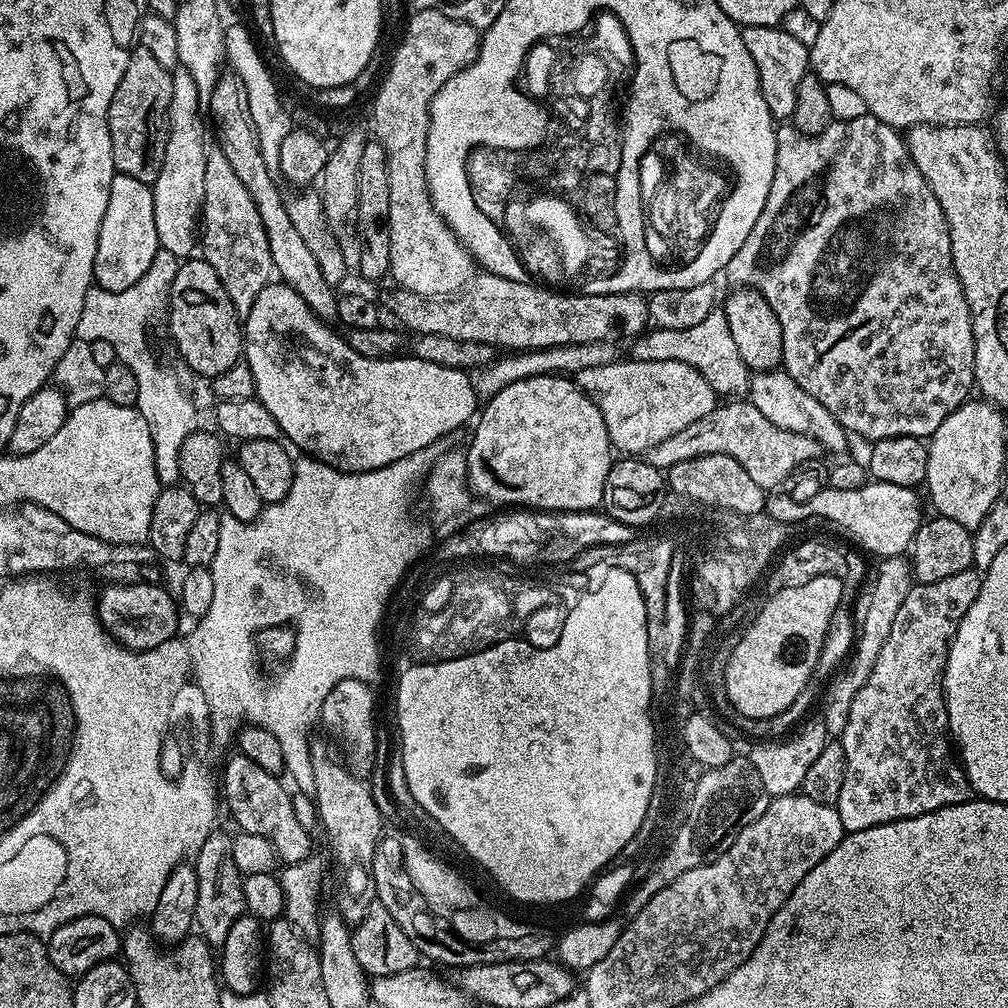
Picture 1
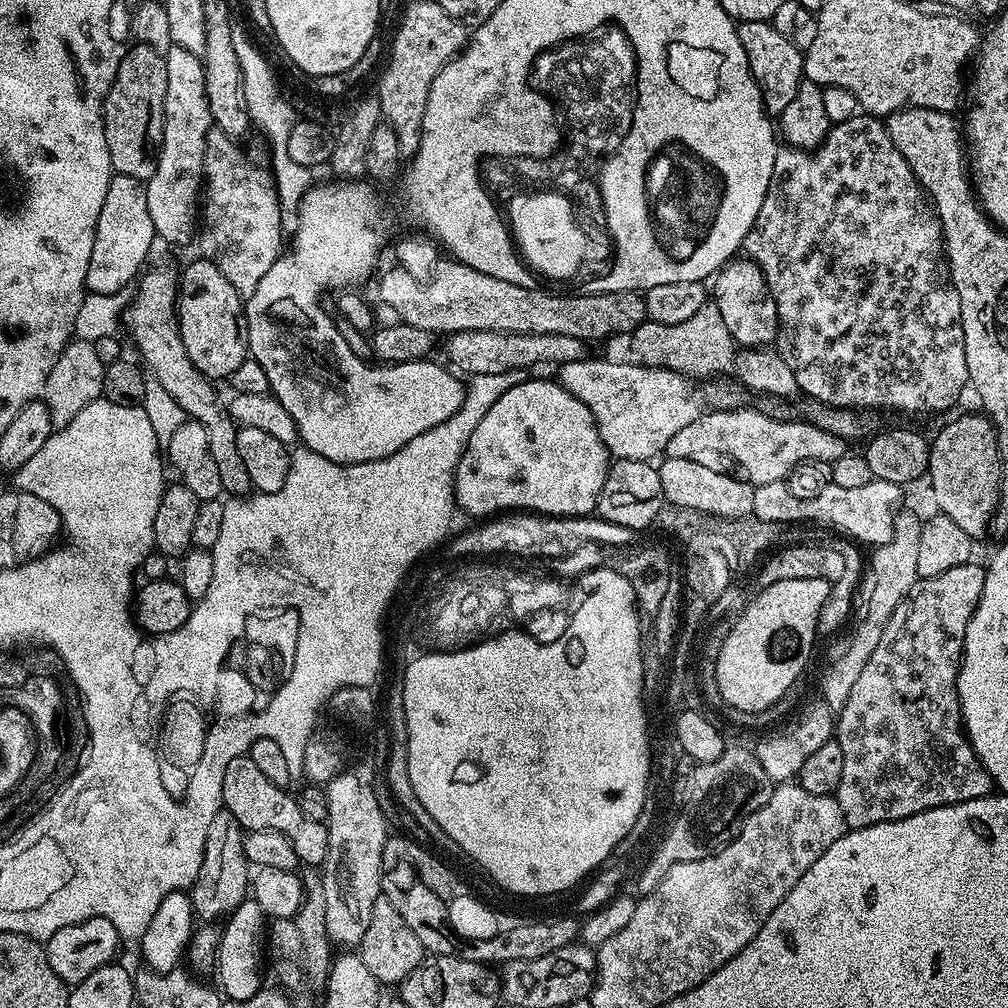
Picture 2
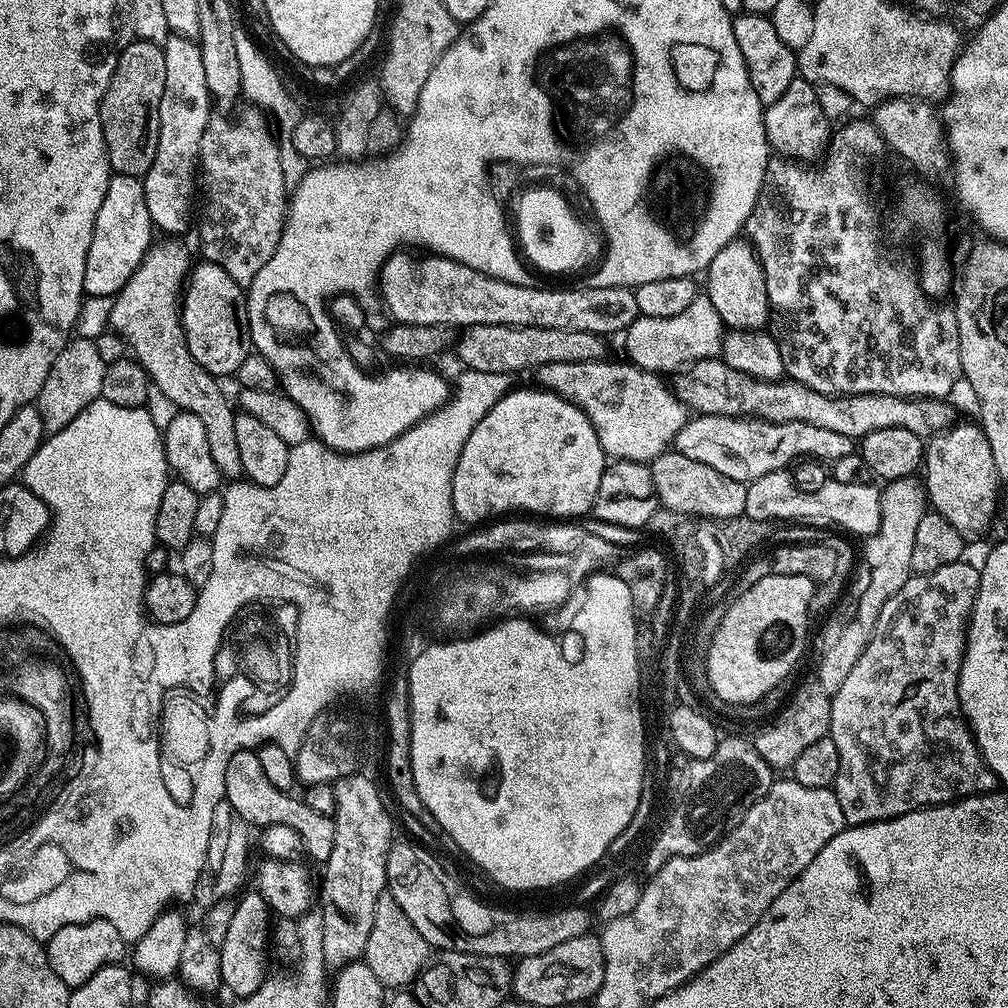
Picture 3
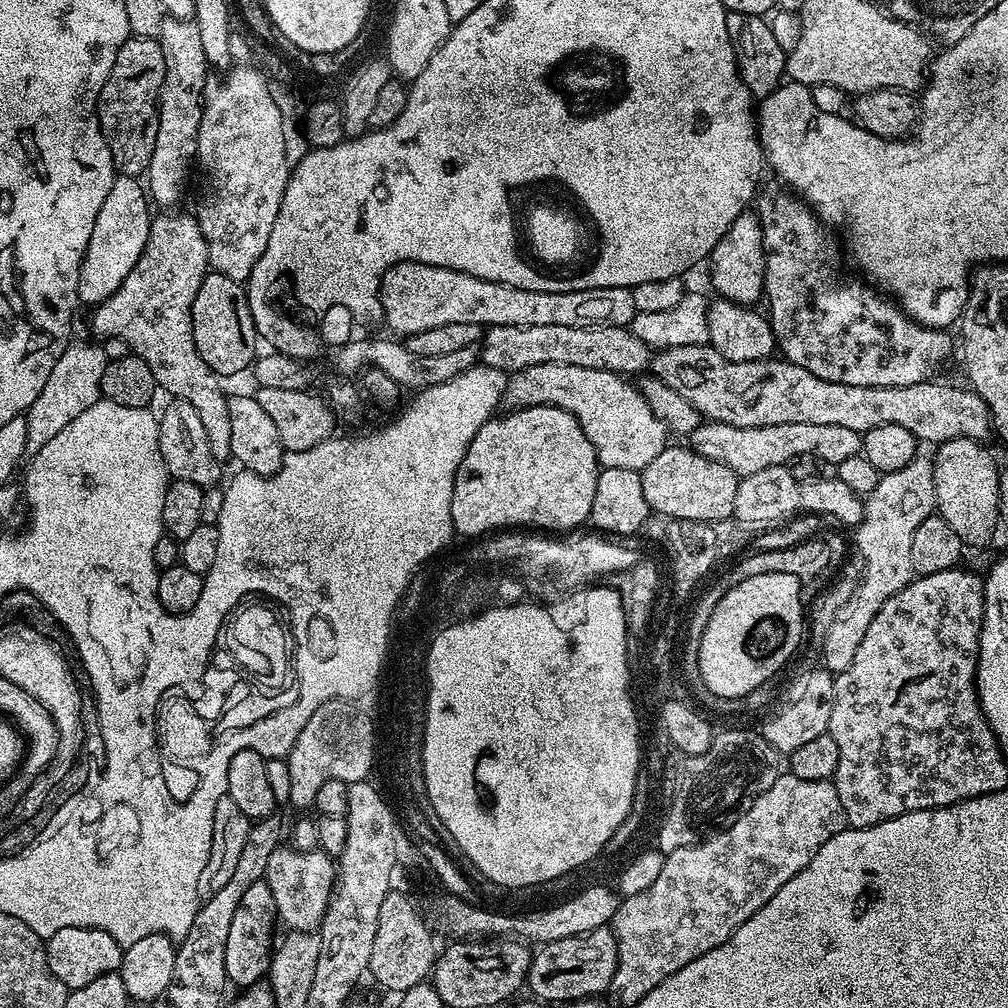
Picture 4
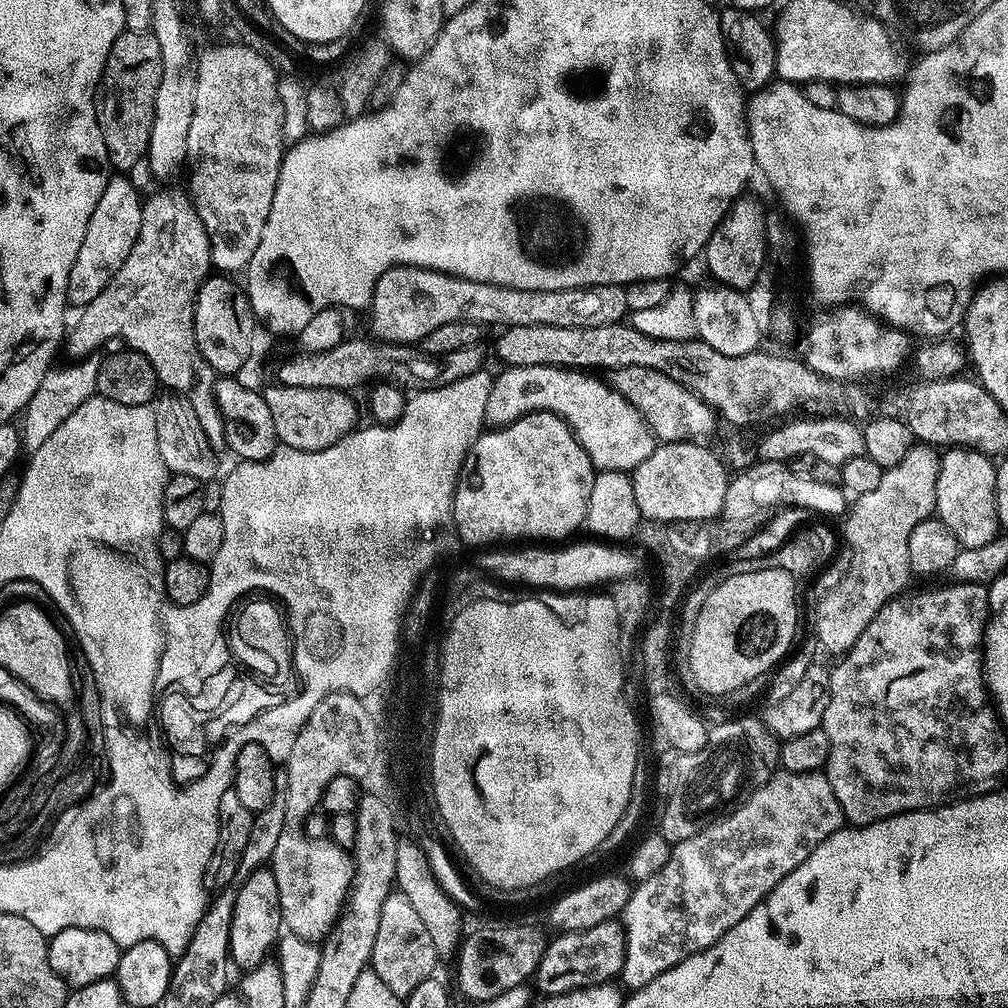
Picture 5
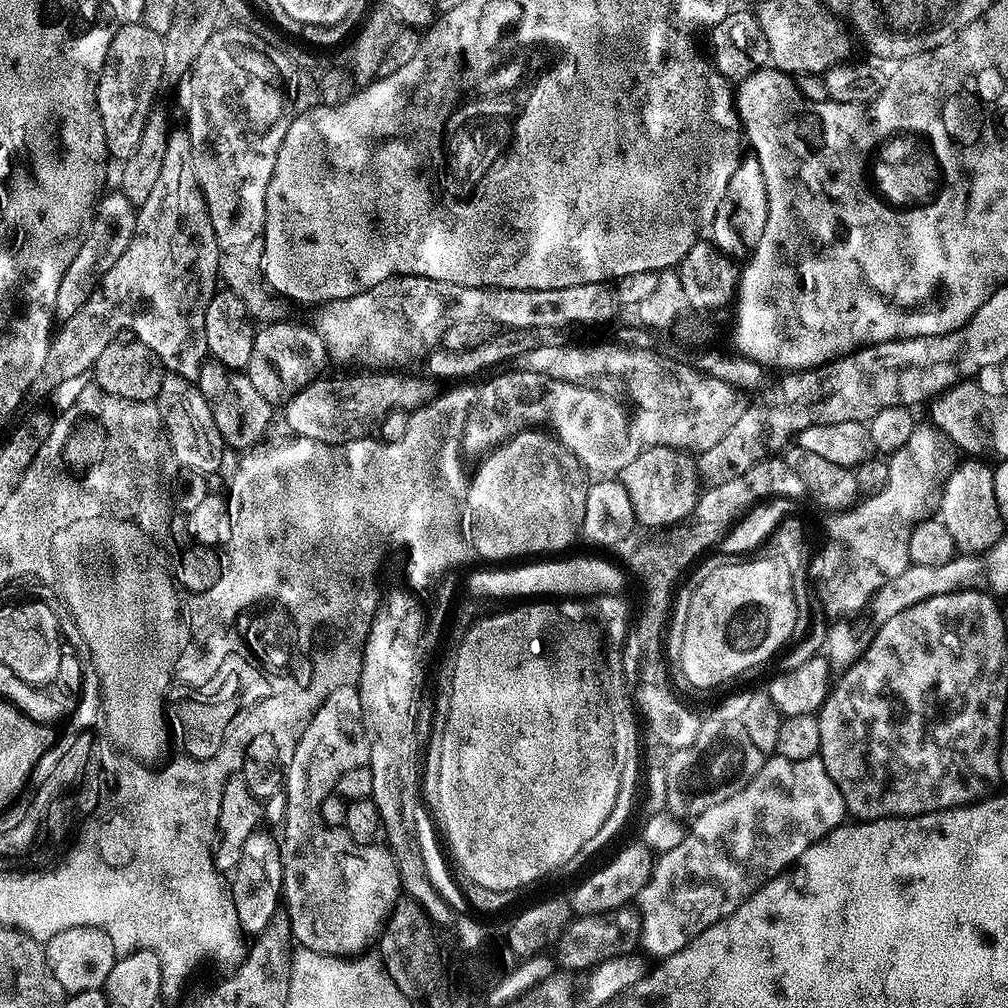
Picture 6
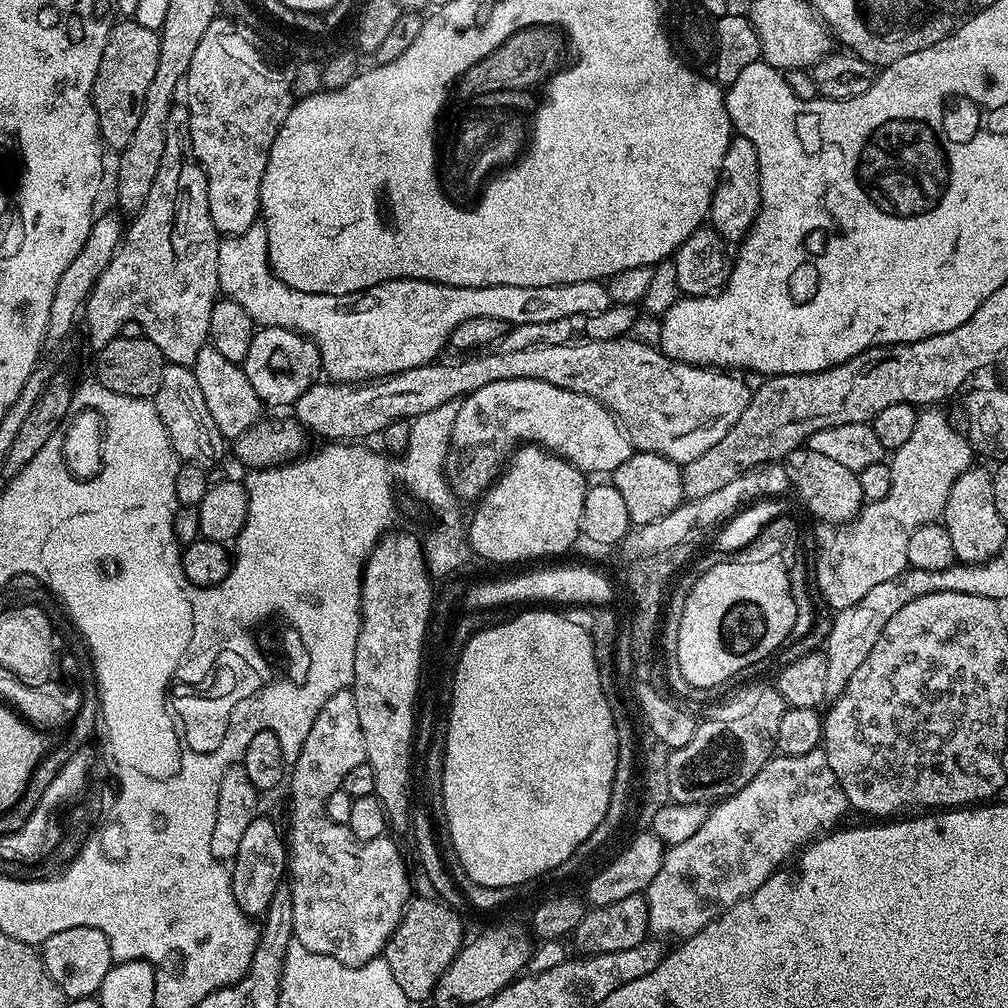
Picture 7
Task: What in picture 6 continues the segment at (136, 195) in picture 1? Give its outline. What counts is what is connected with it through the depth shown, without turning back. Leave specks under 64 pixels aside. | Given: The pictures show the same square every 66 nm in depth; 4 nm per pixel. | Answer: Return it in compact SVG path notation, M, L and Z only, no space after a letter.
M119 190L105 191L96 201L96 212L92 215L92 222L88 225L78 250L66 266L66 274L62 274L62 286L58 286L58 298L56 299L56 314L61 321L69 320L78 310L82 310L82 305L86 303L86 298L94 294L94 290L100 284L101 278L126 254L126 246L136 233L136 209L137 205L130 202L123 192Z

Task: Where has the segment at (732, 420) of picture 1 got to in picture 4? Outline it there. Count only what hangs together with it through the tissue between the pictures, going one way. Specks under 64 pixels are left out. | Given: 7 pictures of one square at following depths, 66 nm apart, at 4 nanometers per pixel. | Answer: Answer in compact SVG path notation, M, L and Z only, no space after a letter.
M715 422L701 423L690 433L690 447L695 452L727 466L737 477L743 478L771 464L787 465L796 455L814 454L820 462L829 460L837 466L844 459L861 455L861 433L847 426L814 426L813 424L783 424L765 428L739 428Z

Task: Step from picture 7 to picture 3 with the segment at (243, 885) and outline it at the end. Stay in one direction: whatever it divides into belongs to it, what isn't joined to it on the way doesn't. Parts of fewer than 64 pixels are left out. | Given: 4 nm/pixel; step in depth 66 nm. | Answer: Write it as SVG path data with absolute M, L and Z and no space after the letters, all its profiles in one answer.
M251 890L236 900L226 940L221 943L221 985L233 992L233 997L243 998L254 994L269 975L268 946L270 947L270 909L259 890Z

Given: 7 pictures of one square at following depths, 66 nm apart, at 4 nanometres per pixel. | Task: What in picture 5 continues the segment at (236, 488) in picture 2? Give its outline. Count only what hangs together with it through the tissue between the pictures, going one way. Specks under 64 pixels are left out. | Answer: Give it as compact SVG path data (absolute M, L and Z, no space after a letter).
M168 188L165 192L156 192L152 197L143 201L144 221L142 230L134 242L134 250L122 262L122 270L114 274L114 278L84 308L79 309L76 325L69 327L66 332L66 352L72 358L83 358L99 353L108 340L118 338L125 340L127 347L133 352L141 352L148 359L150 366L154 366L156 379L165 389L171 390L175 395L185 396L194 406L194 414L198 414L198 422L202 422L202 430L210 442L210 446L220 450L225 447L224 423L222 414L216 405L217 373L202 358L198 350L198 342L194 334L194 310L196 309L196 295L213 271L212 243L204 229L204 223L196 208L192 205L187 191L179 192L176 188Z

